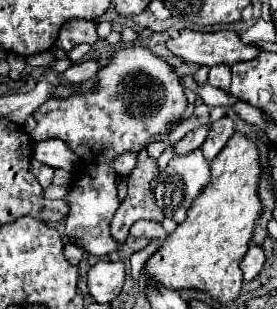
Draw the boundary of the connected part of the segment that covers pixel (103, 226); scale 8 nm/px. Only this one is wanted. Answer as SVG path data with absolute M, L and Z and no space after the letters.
M144 47L116 51L108 65L96 73L94 83L96 89L90 93L50 97L42 103L34 111L36 127L30 137L58 137L80 157L72 173L70 191L64 197L70 205L66 215L66 237L86 253L104 257L120 247L110 235L110 221L120 205L116 195L118 173L112 169L112 161L128 151L140 153L156 135L166 133L174 121L182 119L188 101L174 67Z

